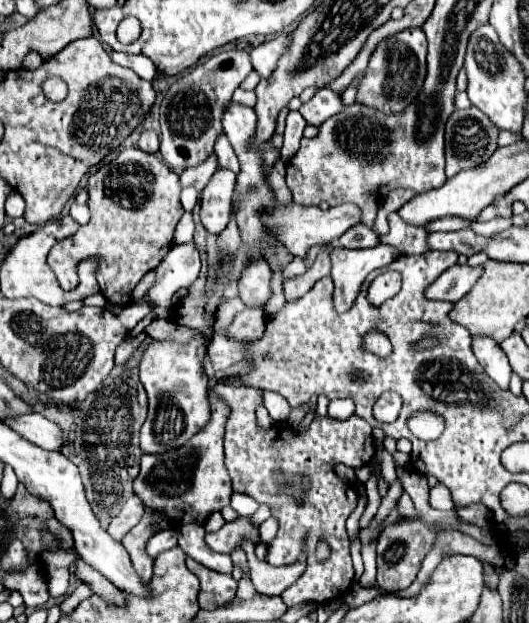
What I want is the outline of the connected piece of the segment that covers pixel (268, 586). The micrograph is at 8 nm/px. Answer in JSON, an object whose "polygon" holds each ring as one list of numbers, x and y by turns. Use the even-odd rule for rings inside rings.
{"polygon":[[243,539,243,550,249,559,250,576,257,593,263,595,281,595,289,585,293,585,301,575,301,561,287,567,273,567,265,561,259,561,255,555,255,546]]}

